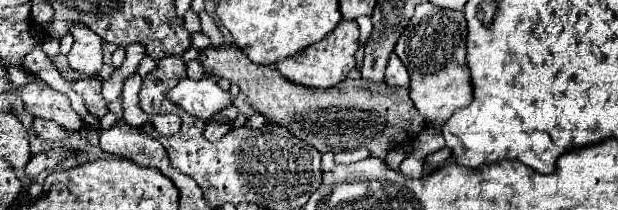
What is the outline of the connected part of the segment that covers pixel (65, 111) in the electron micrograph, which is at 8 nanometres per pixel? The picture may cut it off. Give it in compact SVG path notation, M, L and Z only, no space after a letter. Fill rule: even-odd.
M29 72L31 78L35 78L35 82L17 88L27 110L37 116L37 118L45 118L45 120L53 120L59 126L75 132L83 126L79 114L71 108L69 98L65 94L55 92L53 88L49 88L41 78L37 78L35 74Z

